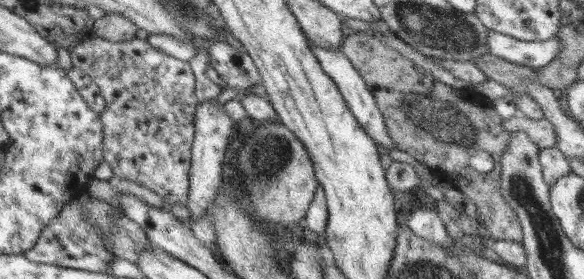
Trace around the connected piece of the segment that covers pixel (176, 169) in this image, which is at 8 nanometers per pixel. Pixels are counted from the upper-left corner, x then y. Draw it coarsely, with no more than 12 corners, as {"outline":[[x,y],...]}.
{"outline":[[93,35],[71,62],[100,87],[114,176],[186,205],[189,64]]}

